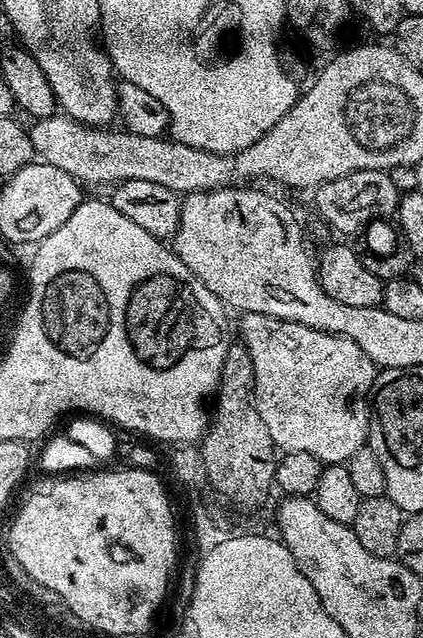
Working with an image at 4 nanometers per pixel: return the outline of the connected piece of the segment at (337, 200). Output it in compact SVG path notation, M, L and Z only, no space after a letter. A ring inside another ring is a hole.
M358 170L341 176L332 182L322 182L314 187L315 206L319 214L335 230L343 234L355 234L366 230L375 218L390 219L399 209L401 192L393 184L386 170Z

